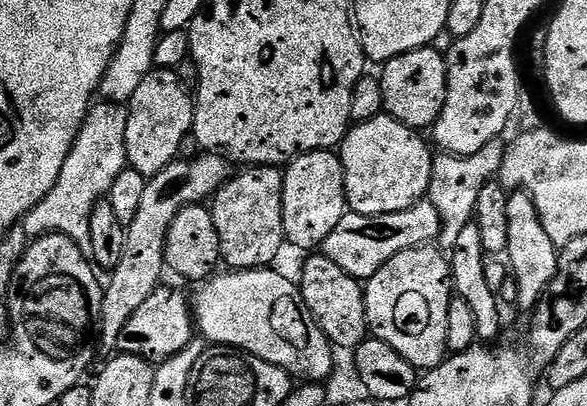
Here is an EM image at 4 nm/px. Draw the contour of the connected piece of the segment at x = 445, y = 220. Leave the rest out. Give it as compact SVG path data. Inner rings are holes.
M502 138L492 140L482 151L467 157L455 157L449 153L436 154L433 159L432 181L429 184L427 199L439 213L441 234L438 246L447 253L456 249L460 232L472 224L476 216L479 192L487 182L494 180L501 171L506 142Z

